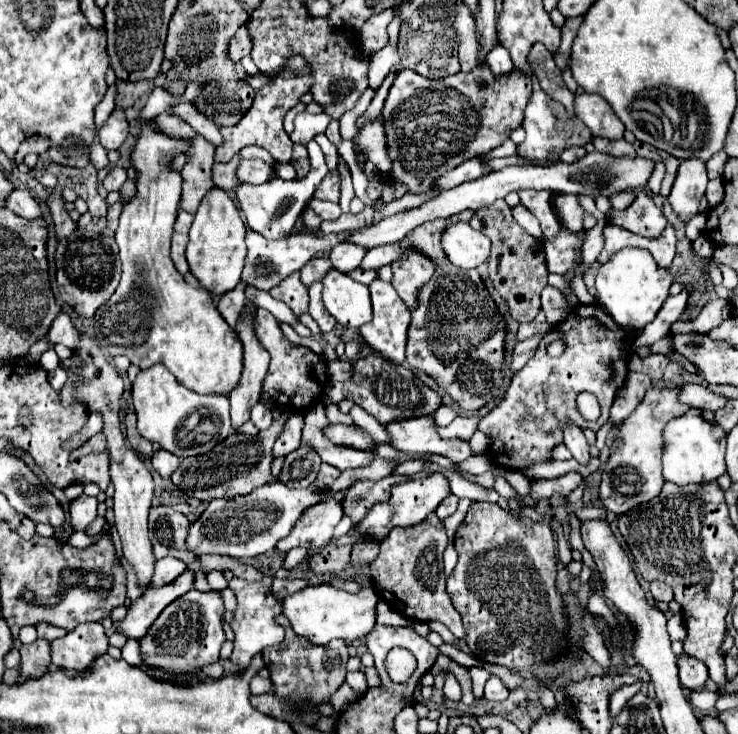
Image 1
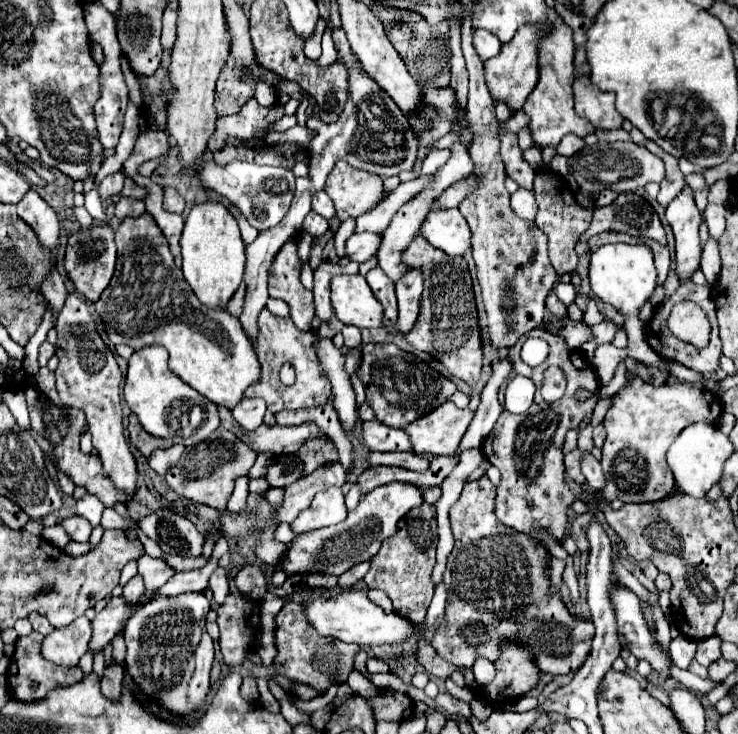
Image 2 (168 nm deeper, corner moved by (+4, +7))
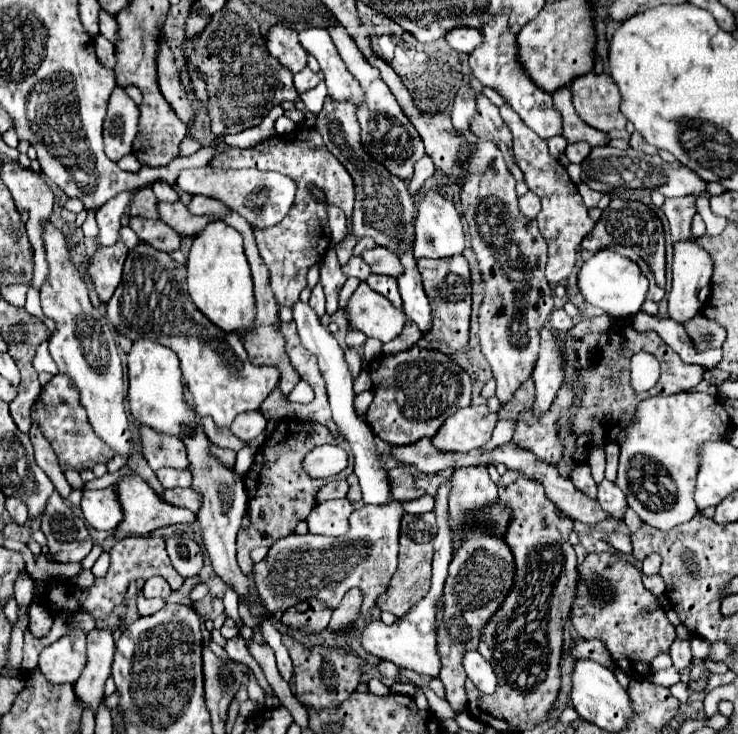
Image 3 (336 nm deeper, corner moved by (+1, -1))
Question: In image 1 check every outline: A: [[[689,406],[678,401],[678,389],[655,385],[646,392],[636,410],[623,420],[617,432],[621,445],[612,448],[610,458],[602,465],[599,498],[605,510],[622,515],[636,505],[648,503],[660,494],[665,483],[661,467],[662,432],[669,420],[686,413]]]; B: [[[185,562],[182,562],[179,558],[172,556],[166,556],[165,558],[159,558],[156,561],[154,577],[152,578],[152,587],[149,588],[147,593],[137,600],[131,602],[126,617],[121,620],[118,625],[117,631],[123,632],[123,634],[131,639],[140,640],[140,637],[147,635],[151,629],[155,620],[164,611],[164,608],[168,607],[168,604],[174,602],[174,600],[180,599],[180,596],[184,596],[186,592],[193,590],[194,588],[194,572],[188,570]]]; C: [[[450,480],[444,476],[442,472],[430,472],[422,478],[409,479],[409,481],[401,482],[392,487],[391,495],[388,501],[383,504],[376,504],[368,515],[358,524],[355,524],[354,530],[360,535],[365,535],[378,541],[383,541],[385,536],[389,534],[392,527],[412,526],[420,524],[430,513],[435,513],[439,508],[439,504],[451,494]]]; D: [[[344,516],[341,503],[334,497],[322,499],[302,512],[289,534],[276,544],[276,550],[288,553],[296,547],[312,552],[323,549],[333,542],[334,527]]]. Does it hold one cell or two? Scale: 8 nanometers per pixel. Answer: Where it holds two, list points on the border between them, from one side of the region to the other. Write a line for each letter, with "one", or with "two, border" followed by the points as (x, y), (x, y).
A: one
B: two, border (187, 569), (166, 585), (152, 587)
C: one
D: one

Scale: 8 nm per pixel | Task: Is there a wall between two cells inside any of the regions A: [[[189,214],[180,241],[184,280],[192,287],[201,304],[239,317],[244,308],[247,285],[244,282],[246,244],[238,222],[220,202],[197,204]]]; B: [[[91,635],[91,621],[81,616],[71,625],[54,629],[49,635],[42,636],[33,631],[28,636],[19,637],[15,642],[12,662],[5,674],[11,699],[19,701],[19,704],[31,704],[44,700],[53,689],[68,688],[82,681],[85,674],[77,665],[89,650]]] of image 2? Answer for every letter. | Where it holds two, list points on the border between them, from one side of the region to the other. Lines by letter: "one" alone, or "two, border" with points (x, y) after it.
A: two, border (243, 280), (233, 295), (225, 309)
B: two, border (43, 636), (40, 652), (45, 658), (54, 664), (69, 667), (76, 666)

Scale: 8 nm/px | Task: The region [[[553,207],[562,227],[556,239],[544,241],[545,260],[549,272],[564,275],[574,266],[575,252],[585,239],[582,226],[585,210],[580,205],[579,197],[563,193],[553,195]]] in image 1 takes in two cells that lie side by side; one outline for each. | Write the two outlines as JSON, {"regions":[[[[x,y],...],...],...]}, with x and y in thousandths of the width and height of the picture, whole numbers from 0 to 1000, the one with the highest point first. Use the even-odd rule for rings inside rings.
{"regions":[[[[752,263],[749,266],[749,282],[755,297],[763,309],[768,309],[772,317],[791,322],[791,283],[786,279],[785,268],[774,264]]],[[[762,308],[753,326],[738,327],[737,345],[744,371],[764,375],[772,364],[776,364],[779,343],[790,334],[791,326],[791,322],[778,320],[768,313],[768,309]]]]}

